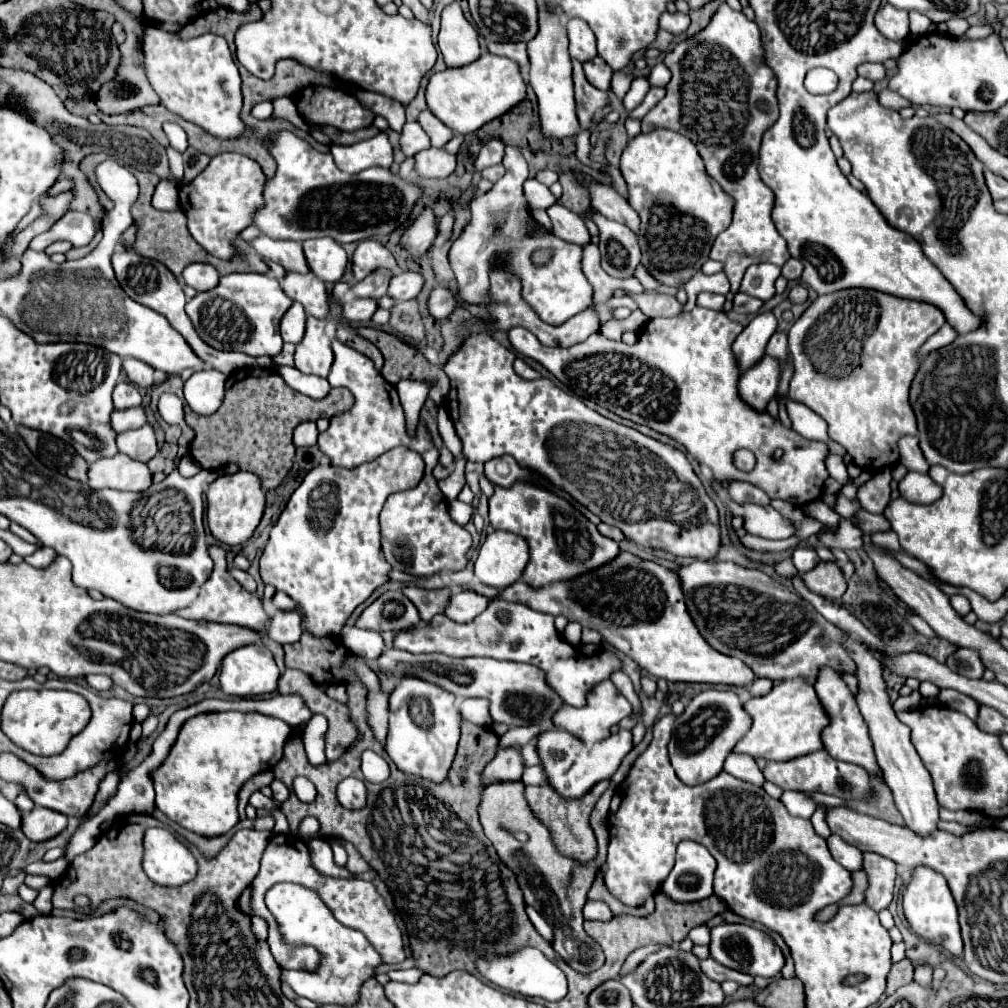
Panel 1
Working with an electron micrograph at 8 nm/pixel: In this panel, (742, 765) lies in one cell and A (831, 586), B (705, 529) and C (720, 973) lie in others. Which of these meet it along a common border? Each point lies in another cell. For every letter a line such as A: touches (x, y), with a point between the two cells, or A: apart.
A: apart
B: apart
C: apart

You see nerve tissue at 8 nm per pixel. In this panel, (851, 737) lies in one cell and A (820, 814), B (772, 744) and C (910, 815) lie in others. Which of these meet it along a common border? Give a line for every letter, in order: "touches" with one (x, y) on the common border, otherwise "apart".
A: apart
B: touches (826, 713)
C: touches (869, 734)

